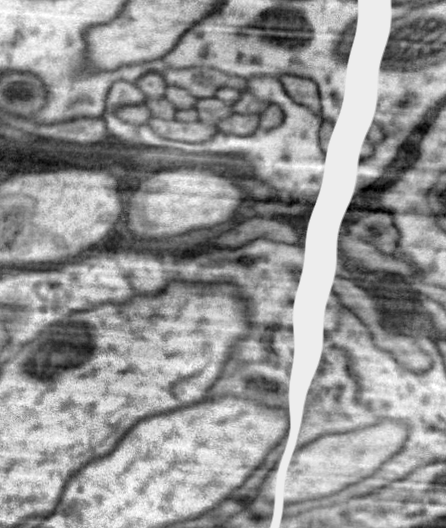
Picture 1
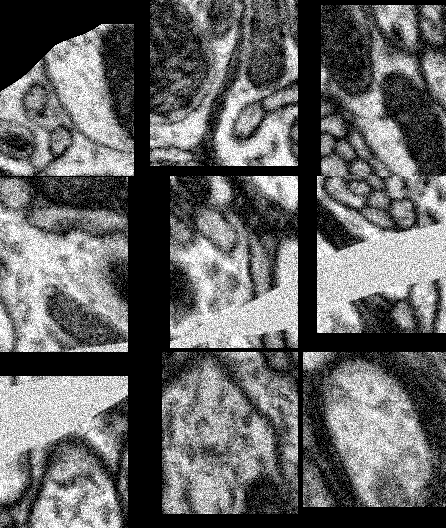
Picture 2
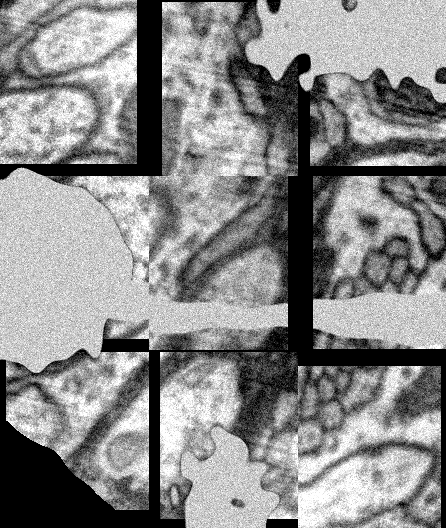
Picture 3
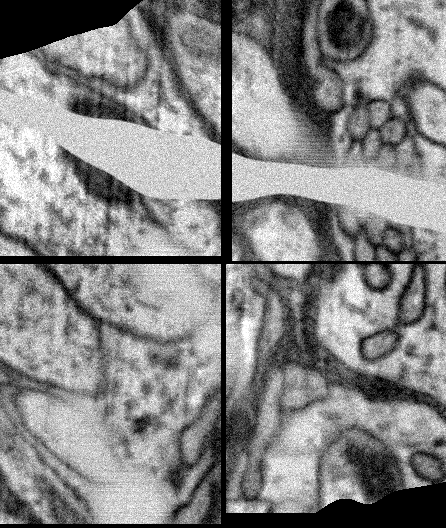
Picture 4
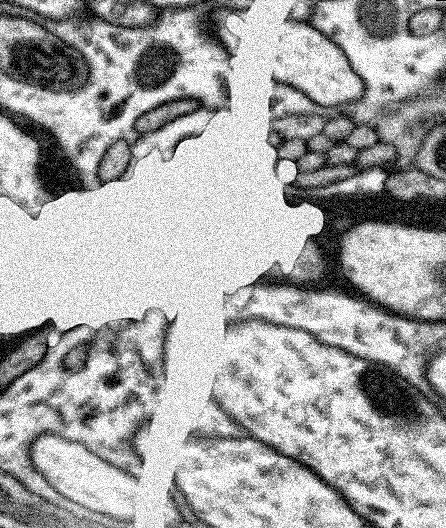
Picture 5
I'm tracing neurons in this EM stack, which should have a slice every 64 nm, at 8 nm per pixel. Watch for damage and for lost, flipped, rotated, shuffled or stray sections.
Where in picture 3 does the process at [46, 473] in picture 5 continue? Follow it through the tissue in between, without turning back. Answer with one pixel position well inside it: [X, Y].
[84, 36]

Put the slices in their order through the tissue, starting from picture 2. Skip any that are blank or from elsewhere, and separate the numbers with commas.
2, 3, 1, 4, 5

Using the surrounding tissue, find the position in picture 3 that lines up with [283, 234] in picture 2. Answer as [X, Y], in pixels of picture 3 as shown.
[269, 251]

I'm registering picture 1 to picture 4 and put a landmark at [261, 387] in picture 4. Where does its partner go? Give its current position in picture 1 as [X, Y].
[372, 265]

